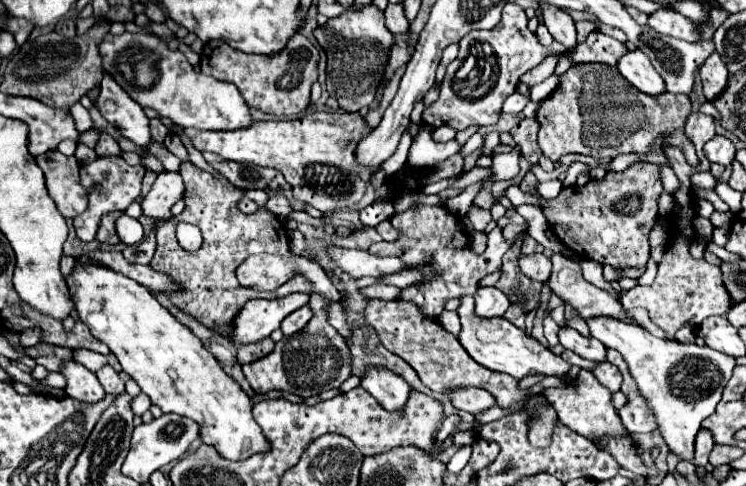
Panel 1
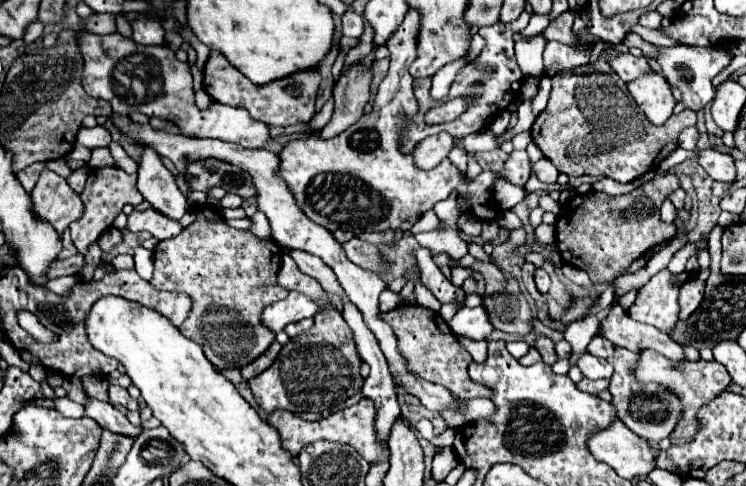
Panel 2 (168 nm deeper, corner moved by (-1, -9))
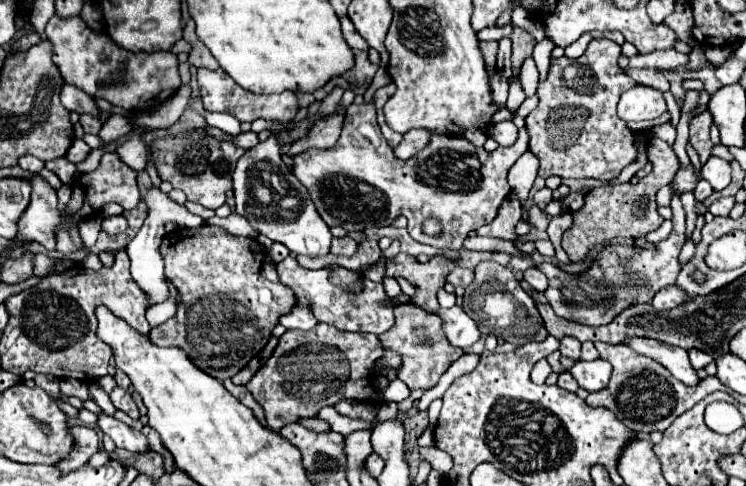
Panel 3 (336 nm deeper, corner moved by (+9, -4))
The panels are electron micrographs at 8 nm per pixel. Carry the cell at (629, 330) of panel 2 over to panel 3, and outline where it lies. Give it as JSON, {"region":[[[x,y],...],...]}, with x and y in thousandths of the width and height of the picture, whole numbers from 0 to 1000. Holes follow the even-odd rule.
{"region":[[[842,693],[839,710],[850,722],[855,722],[858,730],[866,730],[866,735],[887,747],[906,780],[912,780],[920,792],[933,792],[933,784],[938,784],[933,776],[930,755],[922,743],[920,718],[898,714],[898,710],[890,710],[887,702],[871,698],[871,693]]]}

